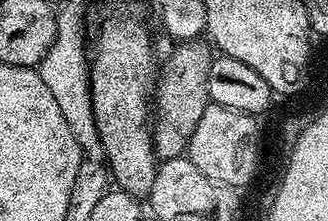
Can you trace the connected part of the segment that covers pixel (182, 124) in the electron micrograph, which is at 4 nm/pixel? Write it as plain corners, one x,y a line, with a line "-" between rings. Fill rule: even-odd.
196,39
176,44
174,48
158,70
153,94
153,136
155,155
159,159
186,154
193,127
197,127
209,104
207,80
213,60
212,46
206,40

